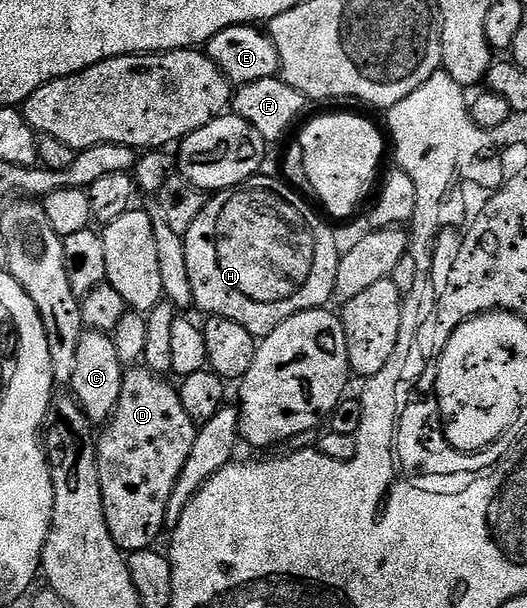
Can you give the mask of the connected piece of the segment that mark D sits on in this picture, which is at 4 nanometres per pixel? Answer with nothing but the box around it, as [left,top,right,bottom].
[98,366,198,554]

